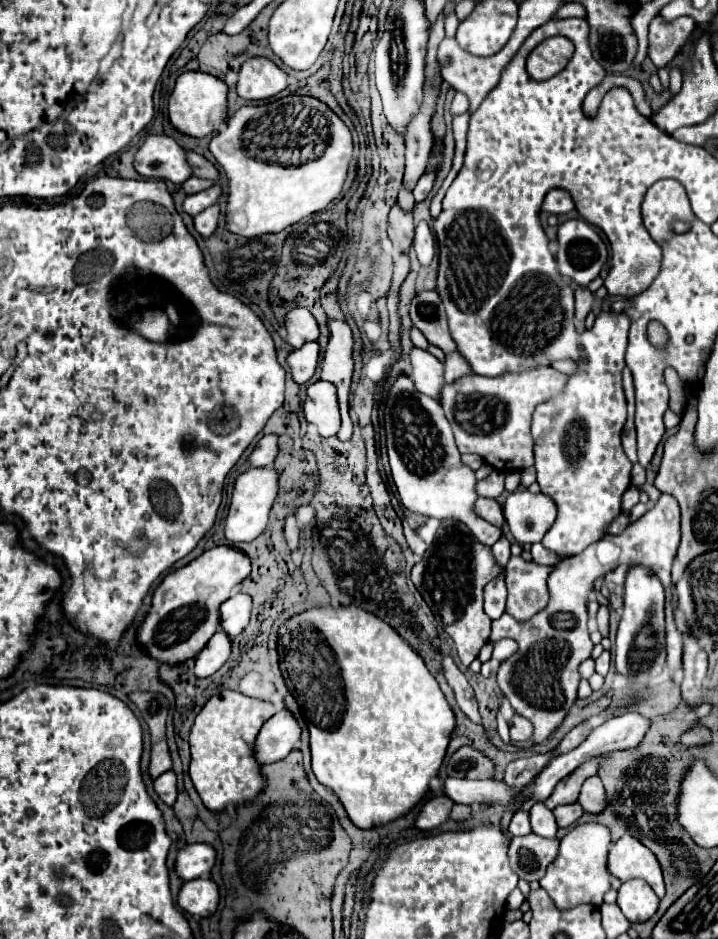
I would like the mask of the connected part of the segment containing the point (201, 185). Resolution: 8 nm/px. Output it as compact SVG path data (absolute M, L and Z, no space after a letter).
M192 176L192 178L188 178L188 180L182 184L182 190L184 190L186 194L196 194L196 192L202 192L202 190L210 188L212 184L214 184L214 180L202 180L202 178Z

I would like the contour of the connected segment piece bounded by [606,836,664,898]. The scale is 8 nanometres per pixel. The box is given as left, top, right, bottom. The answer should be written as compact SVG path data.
M622 836L608 850L608 870L618 880L630 878L646 880L658 898L664 898L664 880L656 856L636 838Z

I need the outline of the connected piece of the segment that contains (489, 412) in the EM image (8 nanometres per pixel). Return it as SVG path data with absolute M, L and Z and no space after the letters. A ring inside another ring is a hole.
M548 366L524 370L522 374L502 374L496 378L466 374L456 382L442 386L440 406L454 430L458 450L462 454L472 452L482 456L486 464L500 472L534 466L534 442L530 436L532 412L540 402L546 402L552 396L560 394L566 380L568 376Z

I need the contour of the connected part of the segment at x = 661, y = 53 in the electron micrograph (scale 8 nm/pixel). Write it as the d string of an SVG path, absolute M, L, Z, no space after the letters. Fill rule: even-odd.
M656 16L650 22L650 60L656 64L656 68L666 68L670 62L680 54L680 50L686 46L694 32L696 24L692 18L684 16L674 22L664 22L660 16Z

